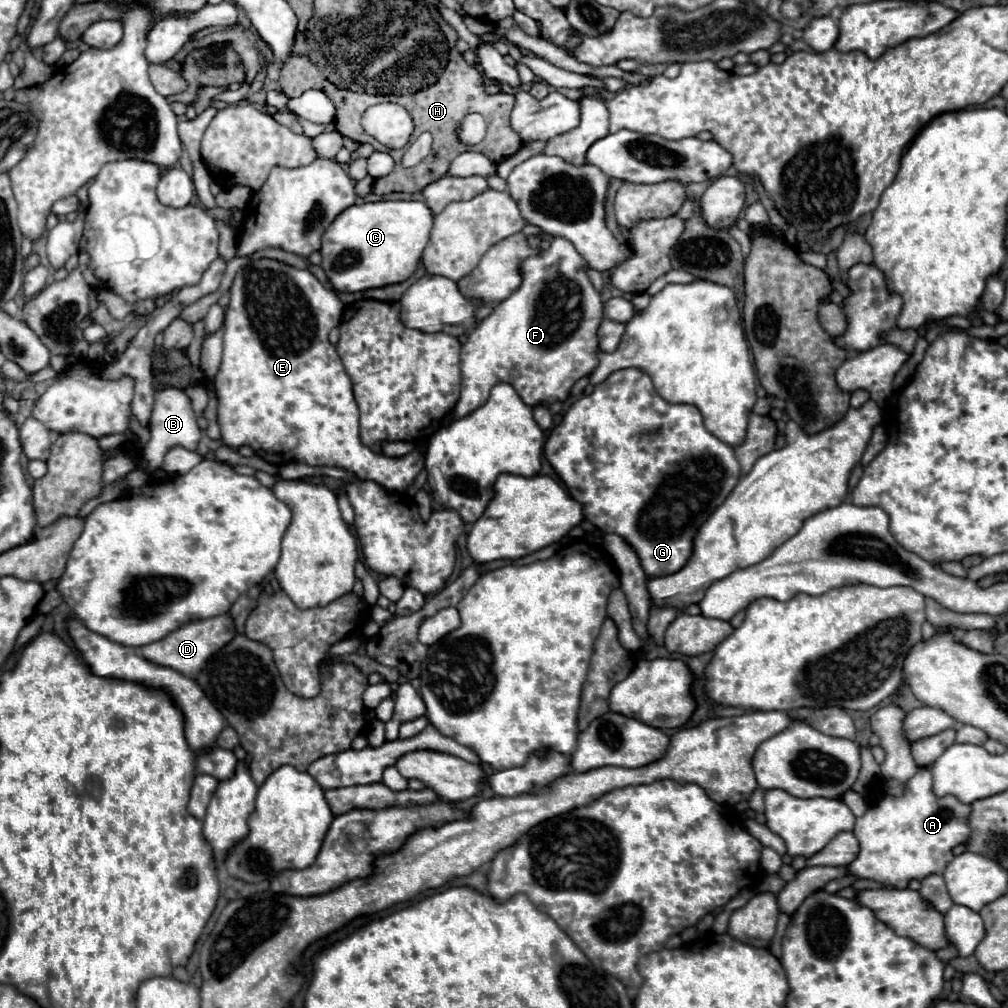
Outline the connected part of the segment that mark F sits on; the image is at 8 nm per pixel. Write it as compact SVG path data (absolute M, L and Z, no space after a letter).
M553 238L551 248L543 250L537 256L531 256L523 262L523 284L521 288L495 306L493 314L479 322L479 326L469 334L467 344L461 348L461 374L463 388L455 404L453 418L465 418L489 398L489 392L495 384L511 384L521 400L531 406L551 406L555 402L565 402L573 384L591 374L597 366L597 328L603 320L603 304L599 292L593 288L585 274L585 260L575 250L575 246L565 238Z

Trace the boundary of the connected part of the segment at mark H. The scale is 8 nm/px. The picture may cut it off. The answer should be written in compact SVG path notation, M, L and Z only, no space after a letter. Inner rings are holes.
M451 52L449 56L449 70L445 70L445 74L441 74L441 78L437 80L437 84L413 94L413 96L399 96L399 104L405 106L409 110L409 114L413 116L415 122L415 136L419 136L421 132L431 132L435 142L433 142L433 154L429 154L423 162L419 162L415 166L415 170L407 170L401 166L401 156L403 152L391 152L391 156L395 158L395 168L389 176L375 180L373 184L373 192L375 194L389 194L389 192L407 192L407 194L415 194L421 192L425 186L437 182L439 178L447 176L449 170L449 162L453 162L453 158L457 158L457 154L463 154L467 150L473 152L481 152L481 154L515 154L521 146L523 140L509 128L509 112L513 108L515 98L511 94L495 94L489 96L483 88L483 78L481 72L467 64L461 56L461 52ZM469 112L479 112L485 122L487 122L487 136L479 142L479 146L467 146L461 144L459 140L459 124L463 120L463 116L467 116Z

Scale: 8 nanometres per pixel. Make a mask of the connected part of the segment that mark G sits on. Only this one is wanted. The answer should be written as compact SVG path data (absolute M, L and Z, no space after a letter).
M627 368L627 370L617 370L613 372L603 384L599 384L595 388L593 394L589 396L583 396L579 398L569 410L567 414L563 416L561 424L551 432L549 440L545 442L545 458L549 460L549 464L555 468L555 472L561 476L563 484L567 486L569 494L583 504L583 514L585 514L585 520L589 520L593 526L597 526L603 534L619 534L623 536L637 552L637 556L641 558L641 564L643 564L643 570L647 574L647 578L653 578L653 576L665 576L665 574L673 574L677 572L689 558L691 554L691 548L693 548L693 536L697 532L697 528L709 518L709 514L713 514L713 510L717 506L721 506L721 502L729 496L729 492L735 488L735 484L739 482L739 462L735 458L735 452L729 444L721 442L719 438L715 438L713 434L709 434L703 426L703 418L701 418L701 412L695 408L695 406L689 406L689 404L669 404L665 402L651 378L641 372L641 370L635 370L635 368Z

